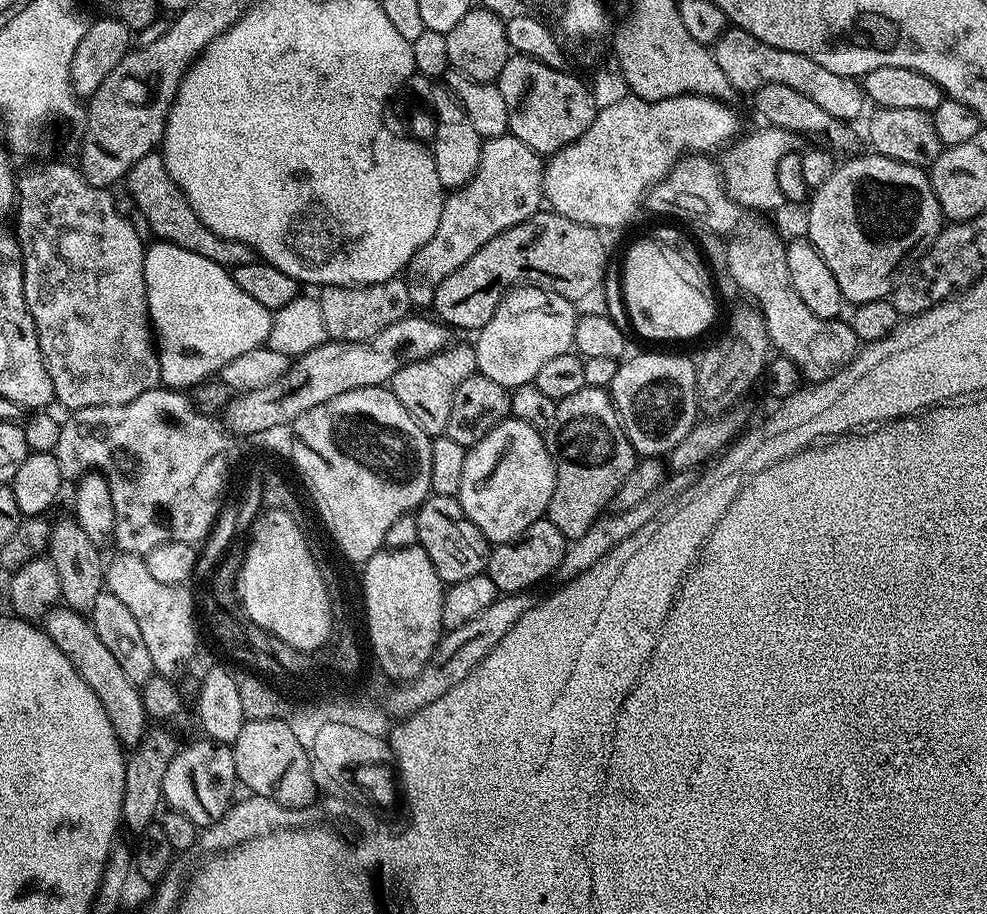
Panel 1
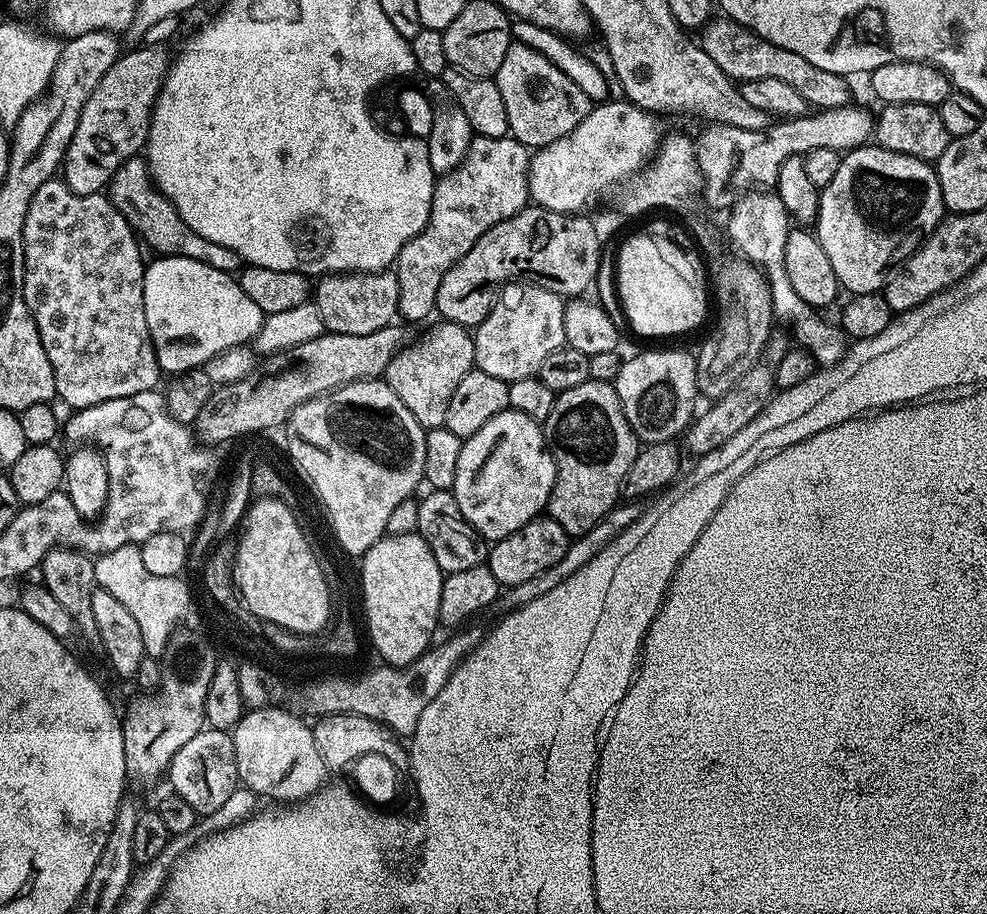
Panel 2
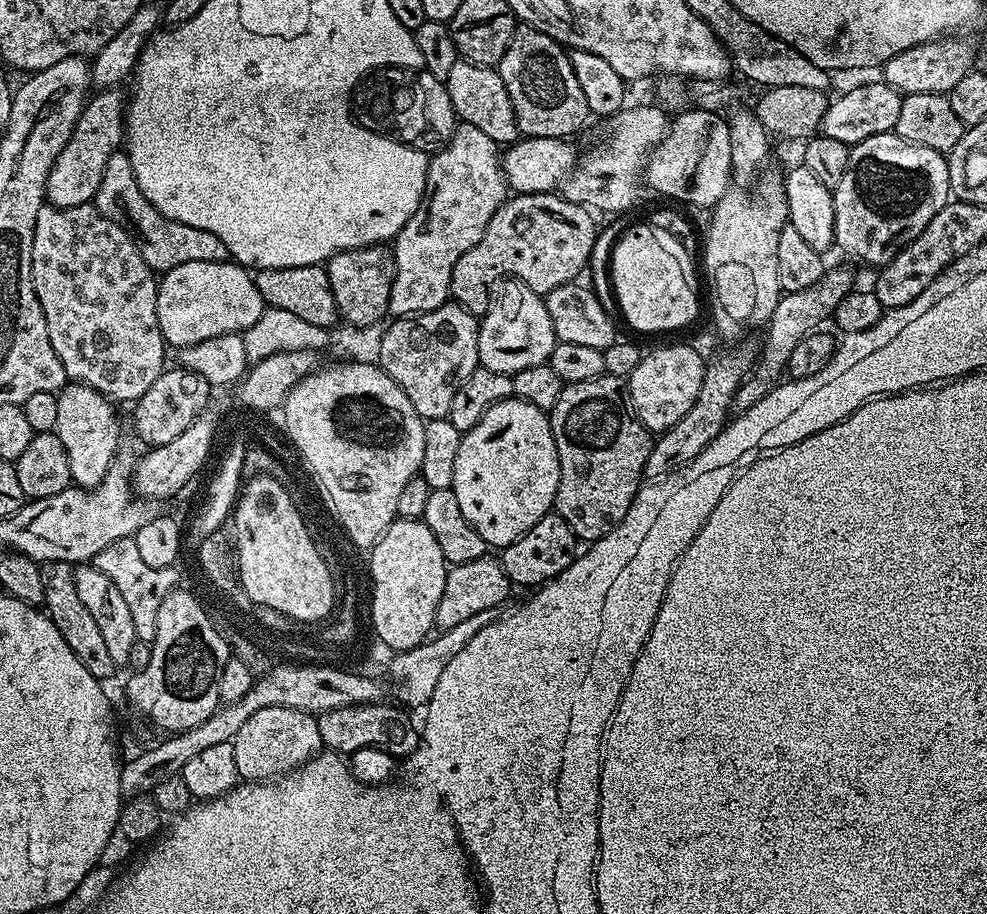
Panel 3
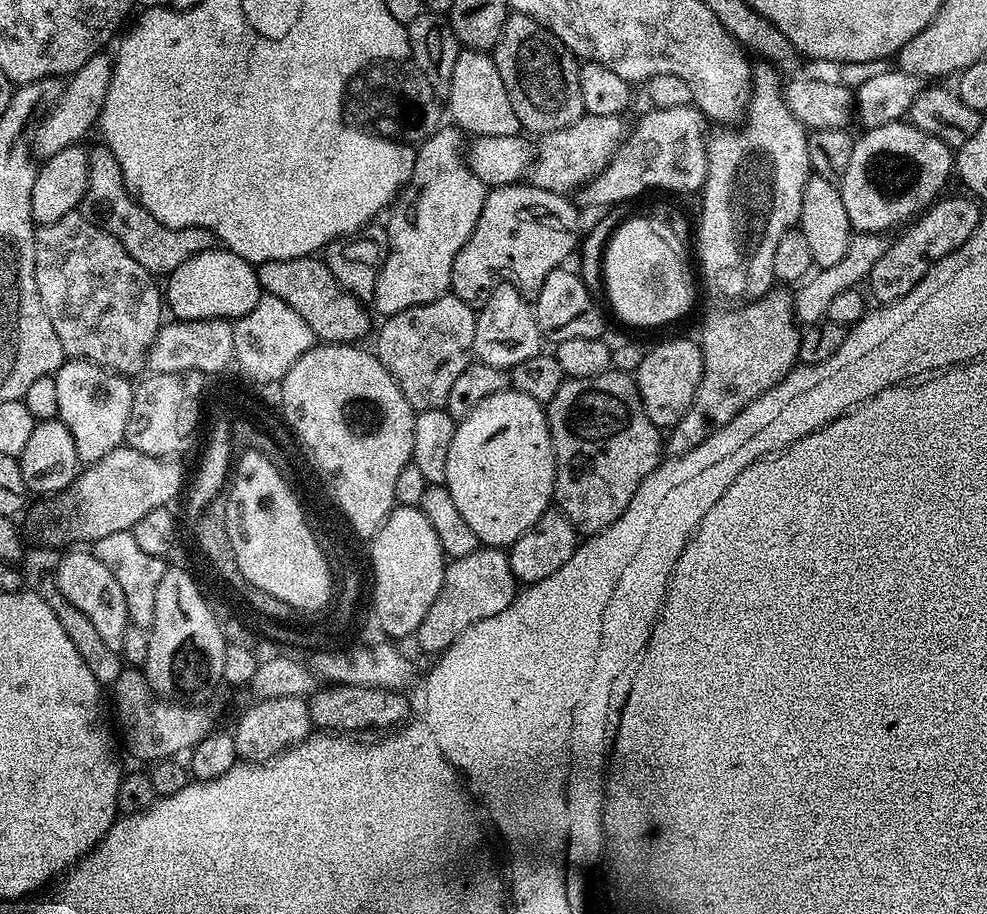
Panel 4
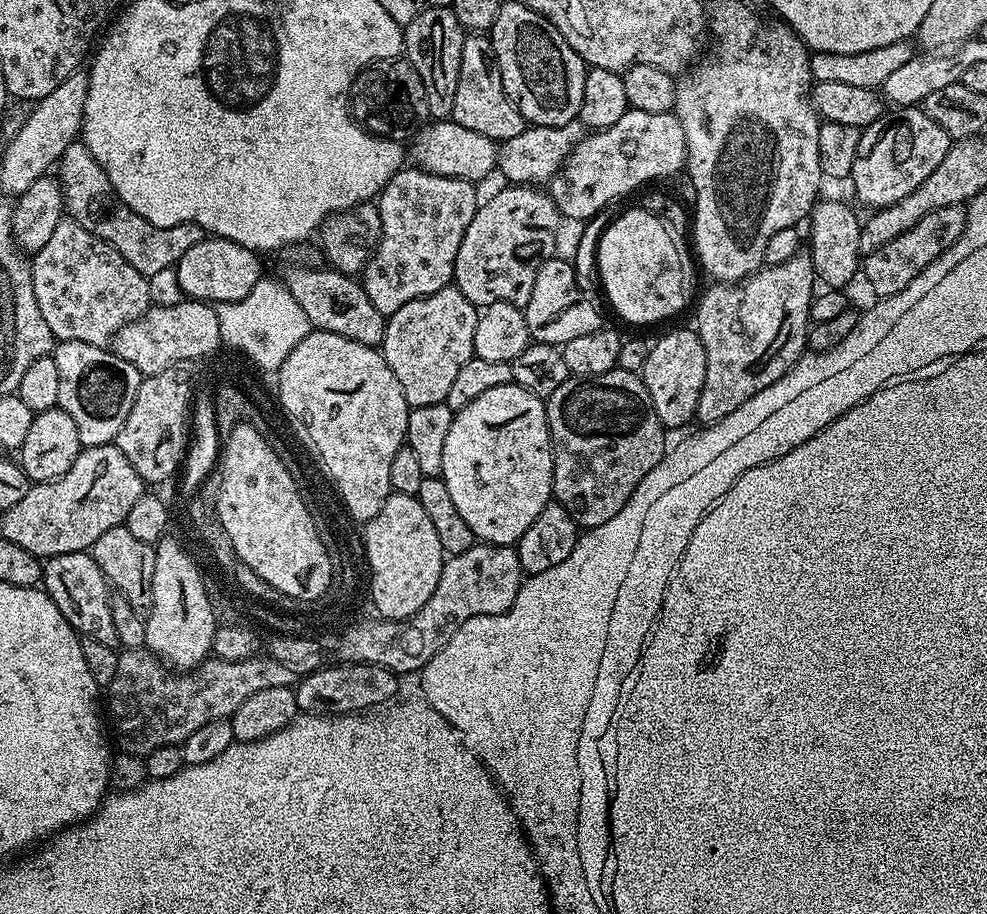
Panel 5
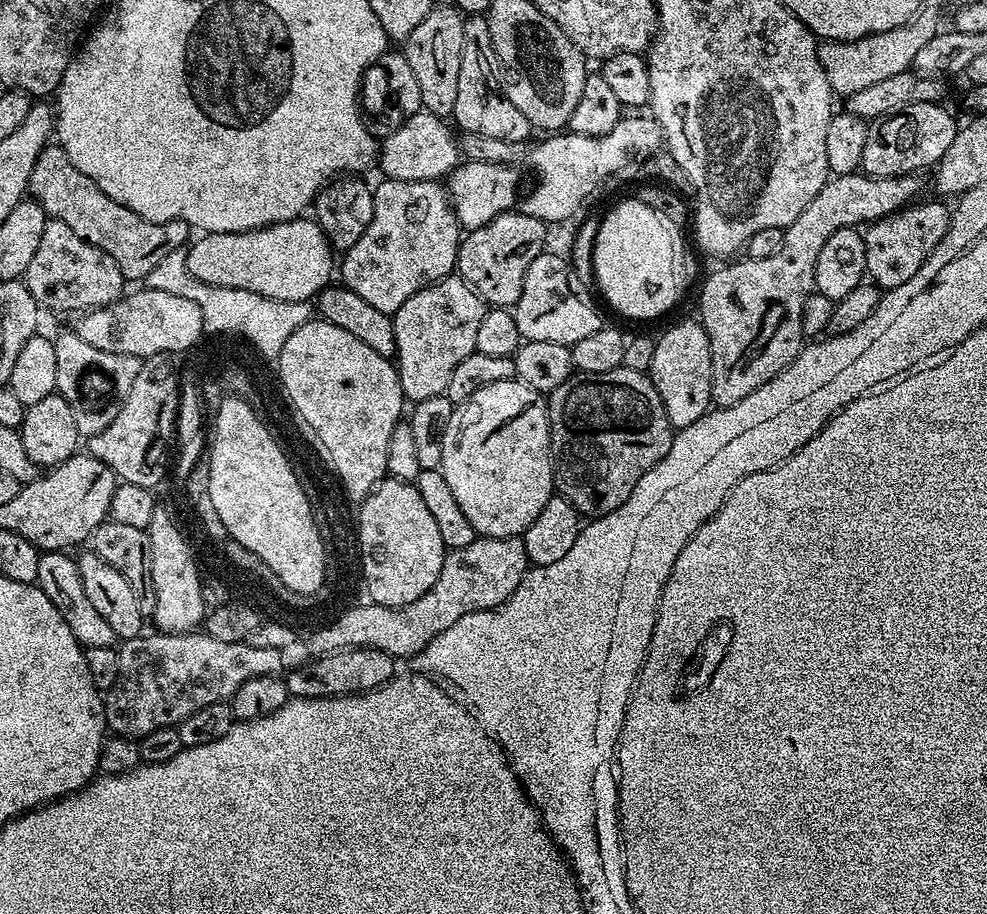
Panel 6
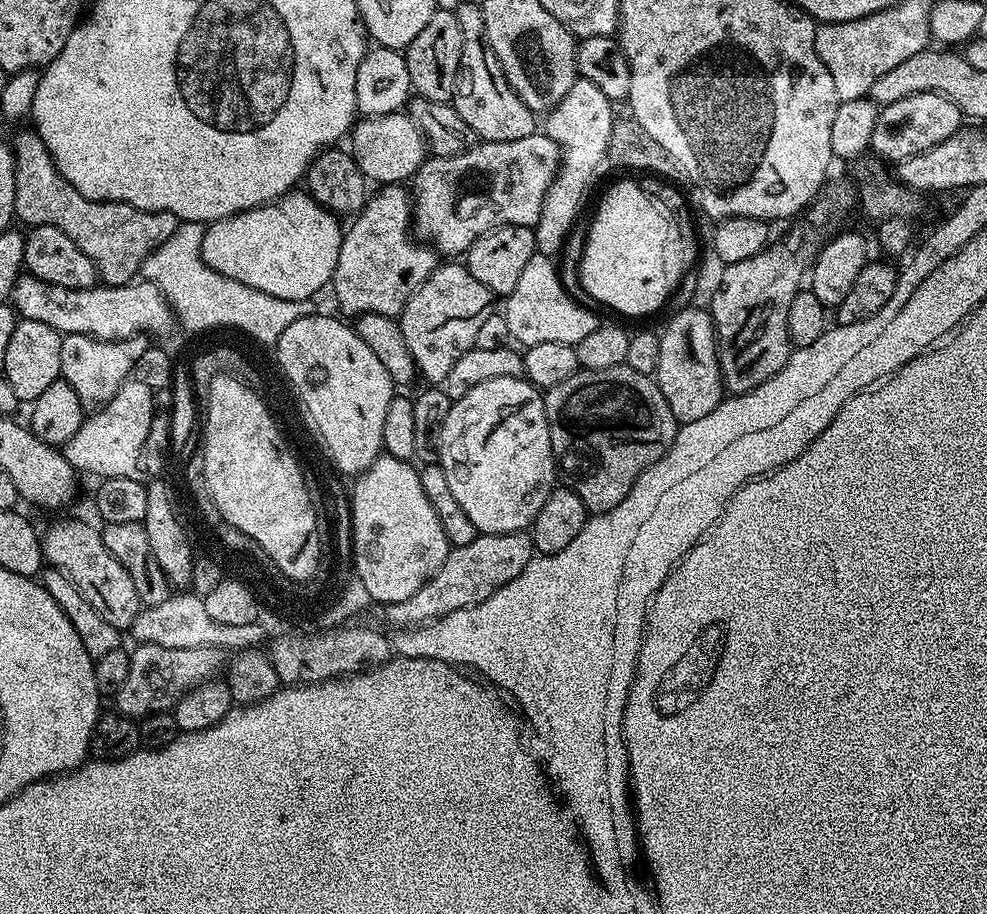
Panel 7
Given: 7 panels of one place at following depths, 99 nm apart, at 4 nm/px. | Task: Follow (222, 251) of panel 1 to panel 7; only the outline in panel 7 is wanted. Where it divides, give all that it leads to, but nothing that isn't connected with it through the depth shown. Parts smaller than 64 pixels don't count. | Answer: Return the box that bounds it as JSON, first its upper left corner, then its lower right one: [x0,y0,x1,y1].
[10,130,178,286]

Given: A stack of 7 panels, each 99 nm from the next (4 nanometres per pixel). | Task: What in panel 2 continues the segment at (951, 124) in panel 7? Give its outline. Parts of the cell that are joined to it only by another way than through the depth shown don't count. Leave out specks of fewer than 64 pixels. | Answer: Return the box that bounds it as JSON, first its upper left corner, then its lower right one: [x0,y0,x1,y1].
[814,146,946,296]

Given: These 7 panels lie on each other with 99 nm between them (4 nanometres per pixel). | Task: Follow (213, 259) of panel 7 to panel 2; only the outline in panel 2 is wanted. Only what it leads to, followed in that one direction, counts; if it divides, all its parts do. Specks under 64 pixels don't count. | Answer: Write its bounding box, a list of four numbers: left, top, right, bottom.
[144,256,266,374]

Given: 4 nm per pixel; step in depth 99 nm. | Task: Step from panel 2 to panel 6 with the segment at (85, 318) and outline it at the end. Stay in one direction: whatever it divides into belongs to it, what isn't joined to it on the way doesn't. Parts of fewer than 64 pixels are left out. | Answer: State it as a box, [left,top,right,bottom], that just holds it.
[22,219,126,314]

